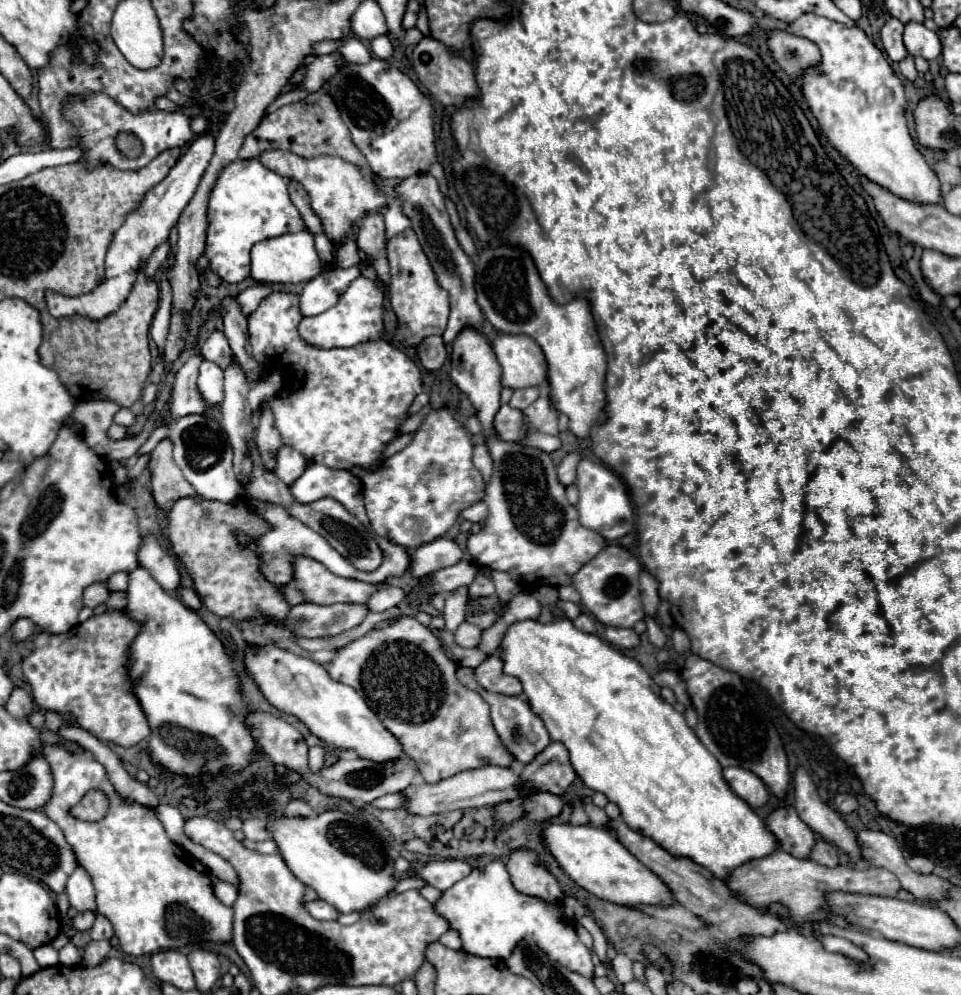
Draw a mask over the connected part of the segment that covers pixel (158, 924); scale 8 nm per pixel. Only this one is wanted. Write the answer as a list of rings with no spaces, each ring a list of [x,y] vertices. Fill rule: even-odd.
[[[46,745],[46,757],[54,775],[54,795],[44,807],[44,813],[64,831],[64,837],[72,845],[78,863],[90,873],[96,887],[98,913],[110,919],[110,923],[114,925],[116,937],[120,939],[120,947],[124,953],[138,957],[162,949],[182,949],[192,941],[200,943],[232,939],[232,909],[216,899],[206,867],[168,839],[154,809],[122,799],[108,781],[104,767],[92,757],[90,751],[84,751],[82,755],[72,755],[64,747]],[[92,789],[104,791],[104,795],[112,801],[112,817],[104,817],[100,821],[82,821],[70,817],[68,809],[80,803],[80,799]]]

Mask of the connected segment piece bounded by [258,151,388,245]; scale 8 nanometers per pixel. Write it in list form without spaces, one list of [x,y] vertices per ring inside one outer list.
[[[266,151],[264,155],[258,157],[268,169],[276,171],[278,175],[296,181],[304,187],[306,195],[310,197],[310,207],[312,211],[320,217],[322,221],[322,229],[324,235],[334,243],[334,245],[342,245],[348,243],[354,229],[360,227],[362,219],[368,213],[380,213],[386,205],[388,205],[388,197],[380,191],[380,187],[366,179],[360,169],[342,159],[342,157],[334,157],[334,155],[318,155],[318,157],[300,157],[296,153],[290,151]]]

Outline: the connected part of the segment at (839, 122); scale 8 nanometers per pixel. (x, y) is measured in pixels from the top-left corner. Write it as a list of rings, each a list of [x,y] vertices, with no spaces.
[[[802,15],[796,23],[788,25],[788,31],[810,39],[822,51],[820,67],[804,73],[802,91],[828,141],[860,175],[880,183],[880,187],[918,205],[938,205],[942,201],[938,175],[910,137],[904,115],[904,87],[882,51],[862,29],[844,27],[818,15]]]

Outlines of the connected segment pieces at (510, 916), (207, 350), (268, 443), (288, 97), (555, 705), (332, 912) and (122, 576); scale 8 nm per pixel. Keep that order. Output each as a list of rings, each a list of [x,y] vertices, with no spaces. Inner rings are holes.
[[[492,859],[484,871],[474,867],[472,875],[444,891],[442,899],[436,903],[436,911],[444,915],[450,927],[460,933],[462,949],[472,955],[508,959],[520,941],[528,941],[538,945],[548,955],[548,959],[566,967],[568,971],[594,979],[590,951],[580,943],[576,927],[564,915],[564,909],[514,889],[508,869],[500,859]]]
[[[212,331],[210,337],[200,345],[200,353],[208,361],[216,363],[222,369],[226,369],[230,363],[238,363],[238,359],[234,357],[234,353],[232,353],[232,349],[228,345],[228,339],[226,339],[226,335],[222,331]]]
[[[266,409],[260,415],[260,425],[256,429],[256,447],[260,451],[262,457],[262,465],[266,467],[266,471],[274,471],[276,467],[276,453],[282,447],[282,439],[280,433],[274,427],[274,419],[272,413]]]
[[[293,88],[286,94],[280,95],[265,111],[265,116],[272,113],[272,109],[278,109],[284,103],[294,103],[305,99],[309,93],[301,88]]]
[[[556,617],[552,623],[544,625],[544,623],[538,623],[538,621],[520,621],[520,623],[514,623],[508,627],[506,635],[504,635],[504,641],[502,641],[502,649],[504,653],[500,655],[504,659],[504,673],[508,675],[514,675],[522,681],[524,685],[524,695],[528,699],[528,703],[532,705],[532,711],[544,721],[548,733],[550,733],[550,739],[552,741],[560,741],[566,745],[566,749],[570,751],[570,761],[578,773],[578,777],[592,789],[592,791],[600,791],[608,797],[610,803],[616,803],[620,807],[620,813],[622,813],[622,819],[628,827],[632,827],[634,831],[654,839],[662,849],[666,849],[670,855],[674,857],[688,857],[692,859],[694,863],[702,865],[704,869],[708,869],[716,879],[720,881],[728,881],[732,871],[744,863],[750,863],[752,859],[760,859],[760,857],[766,857],[770,853],[776,851],[778,847],[778,839],[768,831],[764,819],[744,801],[740,799],[730,787],[728,783],[724,781],[722,777],[722,767],[720,763],[714,759],[714,755],[700,743],[700,739],[696,737],[696,733],[688,727],[686,719],[682,713],[678,713],[670,703],[666,703],[662,697],[660,697],[660,687],[652,681],[652,677],[642,669],[642,665],[630,657],[626,657],[622,651],[610,647],[606,641],[602,641],[600,637],[596,635],[588,635],[584,631],[578,631],[570,619],[562,619],[562,617]]]
[[[322,899],[304,901],[304,907],[306,907],[306,911],[310,911],[310,915],[312,915],[314,919],[330,921],[330,919],[336,919],[336,917],[338,917],[338,911],[336,911],[332,905],[328,905],[326,901],[322,901]]]
[[[114,573],[106,579],[106,589],[108,591],[126,591],[128,587],[128,573]]]

